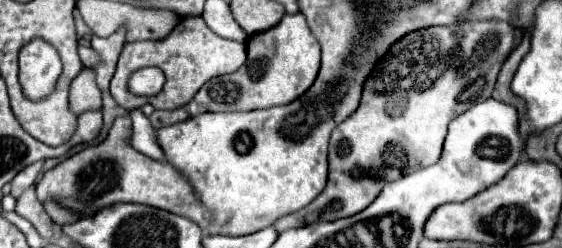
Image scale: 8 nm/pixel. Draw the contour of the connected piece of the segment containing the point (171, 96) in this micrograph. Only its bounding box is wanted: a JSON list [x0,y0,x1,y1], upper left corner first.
[110,17,246,109]

